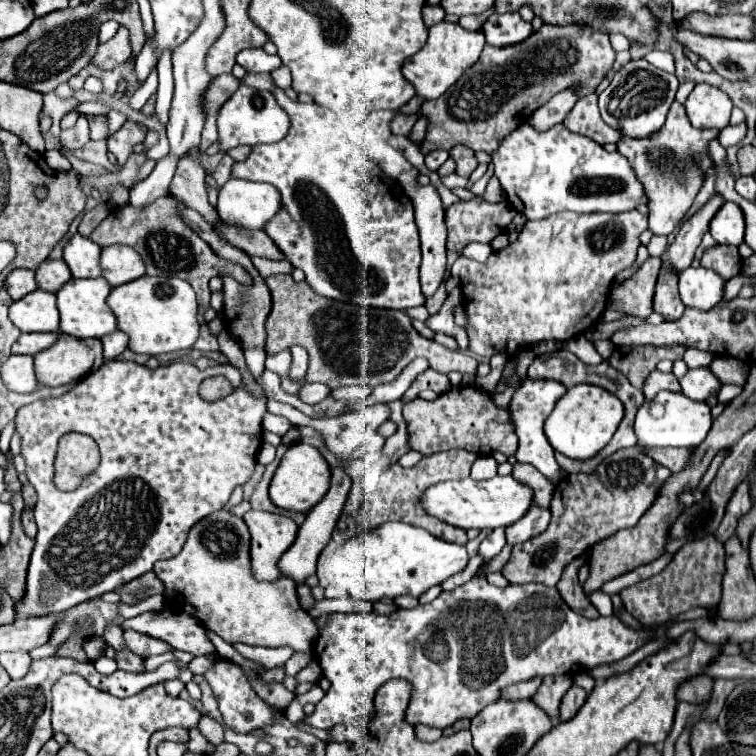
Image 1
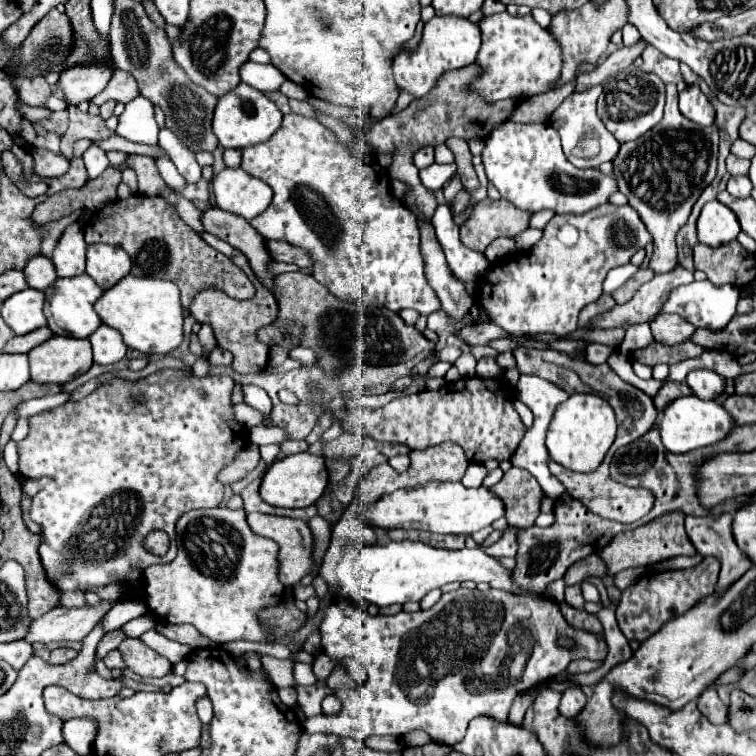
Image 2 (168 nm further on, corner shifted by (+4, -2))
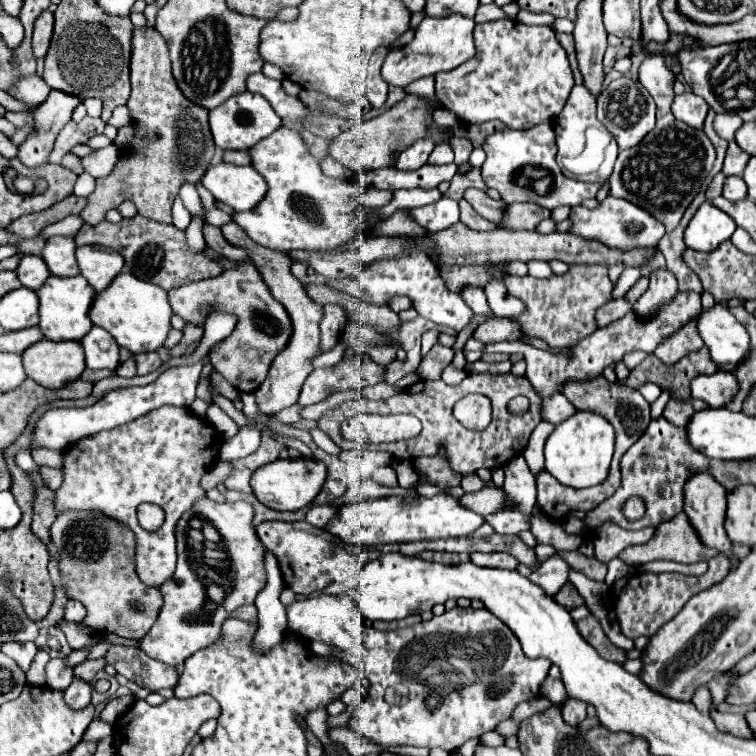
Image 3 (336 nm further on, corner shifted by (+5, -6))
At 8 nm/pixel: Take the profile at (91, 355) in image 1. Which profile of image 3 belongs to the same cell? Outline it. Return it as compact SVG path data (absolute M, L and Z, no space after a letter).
M40 340L22 352L28 378L44 388L62 388L84 372L84 350L80 342Z

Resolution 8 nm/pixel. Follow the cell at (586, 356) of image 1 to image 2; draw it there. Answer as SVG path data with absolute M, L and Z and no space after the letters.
M589 344L586 348L585 360L591 364L603 364L611 352L613 352L613 348L607 348L601 344Z

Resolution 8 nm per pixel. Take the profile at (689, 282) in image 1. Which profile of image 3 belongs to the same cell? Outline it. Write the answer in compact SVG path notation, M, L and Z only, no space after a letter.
M714 304L710 310L702 310L698 330L714 364L732 364L736 368L744 362L750 350L750 336L746 328L730 314L726 304Z

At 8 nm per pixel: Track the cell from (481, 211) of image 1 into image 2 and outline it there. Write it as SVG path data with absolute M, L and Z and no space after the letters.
M481 200L473 206L471 216L459 226L461 242L467 248L477 248L477 252L485 252L485 248L497 238L511 238L523 232L529 224L531 214L519 210L507 200Z

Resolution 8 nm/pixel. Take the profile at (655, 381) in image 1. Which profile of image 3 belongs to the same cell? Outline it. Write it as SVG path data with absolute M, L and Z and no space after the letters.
M670 400L670 402L666 404L664 418L666 418L670 424L674 424L674 426L686 428L692 412L696 412L692 402L676 402L676 400Z

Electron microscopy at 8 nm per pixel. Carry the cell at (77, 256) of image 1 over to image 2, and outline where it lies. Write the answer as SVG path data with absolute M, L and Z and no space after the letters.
M79 222L65 228L59 244L53 252L53 264L57 268L57 276L73 278L85 274L85 252L87 244L83 240L83 226Z

